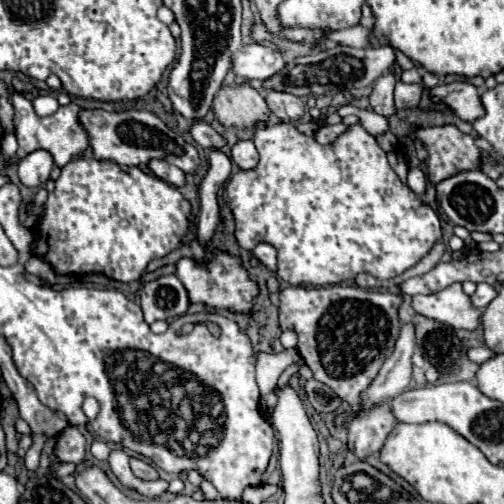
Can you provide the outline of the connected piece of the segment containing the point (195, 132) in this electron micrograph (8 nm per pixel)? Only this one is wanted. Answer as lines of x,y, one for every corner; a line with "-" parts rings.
196,122
192,126
192,138
202,146
202,148
212,148
212,150
220,150
226,140
224,136
220,136
212,126
204,124
204,122

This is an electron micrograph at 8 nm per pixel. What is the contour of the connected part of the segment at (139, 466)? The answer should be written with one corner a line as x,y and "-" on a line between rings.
130,458
130,468
132,472
140,478
140,480
156,480
158,472
154,466
150,466
148,462
140,460
140,458

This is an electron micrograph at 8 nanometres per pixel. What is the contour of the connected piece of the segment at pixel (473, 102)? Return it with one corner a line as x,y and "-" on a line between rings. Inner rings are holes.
452,82
452,84
438,84
430,90
432,102
444,102
454,110
454,114
466,122
474,122
476,118
484,116
484,108
480,104
478,88
468,82

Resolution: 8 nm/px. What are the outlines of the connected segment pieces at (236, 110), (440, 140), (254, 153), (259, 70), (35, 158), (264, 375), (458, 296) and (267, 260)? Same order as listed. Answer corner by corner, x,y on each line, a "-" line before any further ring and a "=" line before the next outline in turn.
248,84
222,86
212,110
224,128
254,128
258,122
268,122
270,116
264,98
=
440,126
440,128
420,128
416,130
416,138
424,144
430,160
428,160
428,178
436,184
444,178
450,178
464,170
474,170
480,164
480,150
474,144
474,138
460,132
456,126
=
240,140
232,146
232,160
240,170
252,170
258,164
258,150
252,140
=
256,42
244,44
236,54
232,54
230,64
232,72
242,80
266,80
284,68
280,52
=
36,150
20,160
18,164
18,178
28,188
44,186
52,172
52,156
46,150
=
284,350
280,354
264,354
258,352
258,362
256,362
256,380
260,386
260,406
262,406
262,416
268,416
268,408
266,408
266,396
276,388
276,382
280,378
280,374
290,366
296,364
300,360
298,352
292,350
=
452,284
436,294
416,296
412,308
422,316
464,330
476,330
480,326
482,316
482,310
470,304
470,298
462,292
460,284
=
260,242
256,248
254,248
254,254
256,258
266,264
270,270
276,270
276,250
270,246
270,244
264,244

